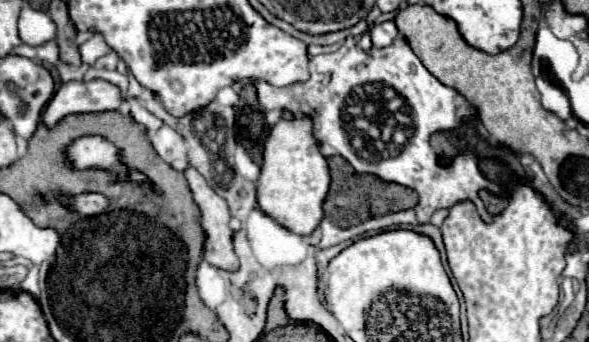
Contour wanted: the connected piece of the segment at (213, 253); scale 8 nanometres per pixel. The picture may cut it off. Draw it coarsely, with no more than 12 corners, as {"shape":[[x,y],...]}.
{"shape":[[198,170],[184,176],[206,234],[204,260],[238,268],[226,200]]}

